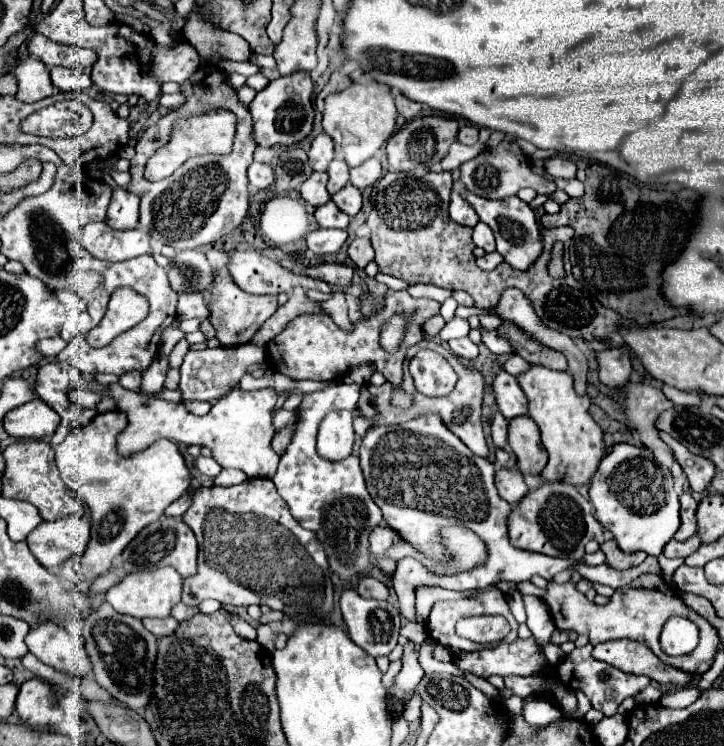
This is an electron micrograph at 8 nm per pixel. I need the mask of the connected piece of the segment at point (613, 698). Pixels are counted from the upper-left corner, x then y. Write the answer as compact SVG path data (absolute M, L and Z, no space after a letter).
M591 644L583 646L583 648L575 648L569 656L565 656L553 670L553 676L567 688L571 690L581 690L591 706L595 710L599 710L603 716L613 716L619 708L619 704L625 698L635 696L637 692L641 692L645 686L651 684L651 680L647 676L635 676L635 674L625 674L619 668L613 668L605 662L597 662L591 658Z

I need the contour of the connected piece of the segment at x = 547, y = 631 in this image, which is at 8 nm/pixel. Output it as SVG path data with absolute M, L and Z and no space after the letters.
M521 594L523 604L525 604L525 612L527 612L527 626L531 628L535 640L539 642L539 646L543 646L545 642L549 642L555 624L549 616L549 608L545 608L545 600L531 596L531 594Z

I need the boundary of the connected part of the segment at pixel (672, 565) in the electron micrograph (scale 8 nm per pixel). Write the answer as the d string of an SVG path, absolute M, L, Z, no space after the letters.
M659 556L659 564L661 564L661 568L663 568L663 572L665 572L665 580L671 584L671 580L669 580L669 576L683 564L683 558L667 558L667 556Z

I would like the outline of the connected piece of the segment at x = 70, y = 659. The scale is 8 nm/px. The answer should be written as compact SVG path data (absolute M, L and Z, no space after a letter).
M41 624L33 628L25 638L29 652L43 664L67 674L75 682L91 674L91 664L81 642L77 644L65 630L55 624Z

